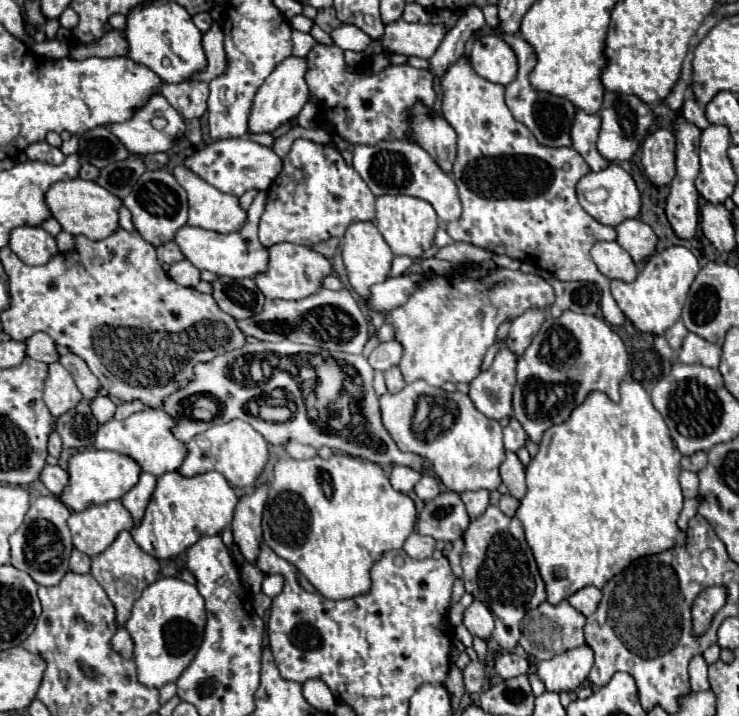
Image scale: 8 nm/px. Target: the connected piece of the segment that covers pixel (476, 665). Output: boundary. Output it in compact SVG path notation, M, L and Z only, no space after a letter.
M470 662L464 668L464 686L468 694L476 694L484 686L484 666L480 662Z

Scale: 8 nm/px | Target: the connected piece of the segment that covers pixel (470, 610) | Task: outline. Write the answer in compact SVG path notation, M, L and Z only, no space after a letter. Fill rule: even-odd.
M472 602L464 612L464 626L472 636L478 636L482 640L490 640L490 634L494 630L494 618L482 602Z

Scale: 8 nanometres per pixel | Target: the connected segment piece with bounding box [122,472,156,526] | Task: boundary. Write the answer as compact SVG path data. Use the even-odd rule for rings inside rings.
M144 472L138 480L138 484L124 494L122 498L122 504L124 508L130 512L132 520L134 520L134 526L138 526L142 522L142 516L144 516L144 510L150 502L150 496L154 492L154 486L156 486L156 478L148 472Z

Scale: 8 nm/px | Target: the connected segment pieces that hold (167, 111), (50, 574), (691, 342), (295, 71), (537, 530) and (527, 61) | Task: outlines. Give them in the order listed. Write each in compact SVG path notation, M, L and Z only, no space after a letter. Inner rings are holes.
M156 94L148 100L146 106L142 106L140 110L134 112L134 116L128 120L128 122L120 122L120 124L112 124L110 126L112 134L118 136L118 140L134 154L140 154L140 156L146 156L146 154L156 154L156 152L168 152L176 138L182 138L184 130L186 130L186 124L184 124L184 118L168 104L168 100L162 96L162 94ZM154 118L166 118L166 126L162 130L156 130L152 126L152 120Z
M40 496L36 502L32 502L22 526L16 530L16 534L10 536L12 566L30 574L38 586L56 586L70 570L68 558L74 546L66 524L68 518L70 518L70 510L62 506L58 498Z
M688 334L678 360L682 364L700 364L700 366L708 366L708 368L718 368L720 362L720 348L696 334Z
M290 56L284 62L280 62L274 72L264 80L264 84L258 88L252 108L250 108L250 120L248 120L248 132L252 134L270 134L282 124L290 122L298 116L302 106L308 102L308 86L304 80L304 74L308 70L306 58Z
M622 382L620 384L620 392L622 392L622 400L618 404L614 404L606 394L602 392L592 392L584 404L580 404L572 416L558 424L552 426L544 432L542 442L540 442L540 450L538 454L532 458L532 462L526 468L526 484L528 484L528 492L526 496L520 500L520 508L516 512L516 518L522 522L524 532L526 532L526 542L534 554L538 572L542 574L542 580L546 584L546 602L550 604L558 604L566 598L570 598L570 594L582 590L584 586L596 586L602 588L612 576L620 574L632 560L648 556L648 554L660 554L664 550L670 550L676 544L678 538L678 526L676 520L680 516L682 510L682 490L678 484L678 474L680 474L680 458L682 454L676 450L668 426L664 422L664 418L660 416L660 412L652 406L648 392L638 384L638 382Z
M514 34L514 36L504 36L506 44L516 52L518 56L518 76L514 82L510 82L506 86L506 104L514 116L514 120L522 122L532 134L534 138L538 140L538 144L542 146L552 146L552 148L560 148L560 146L572 146L572 140L570 140L570 126L574 122L574 114L576 114L576 106L566 100L566 98L558 98L558 96L552 96L552 94L546 94L546 92L538 92L530 86L528 82L528 74L532 72L534 68L534 50L532 46L520 36L520 34Z

